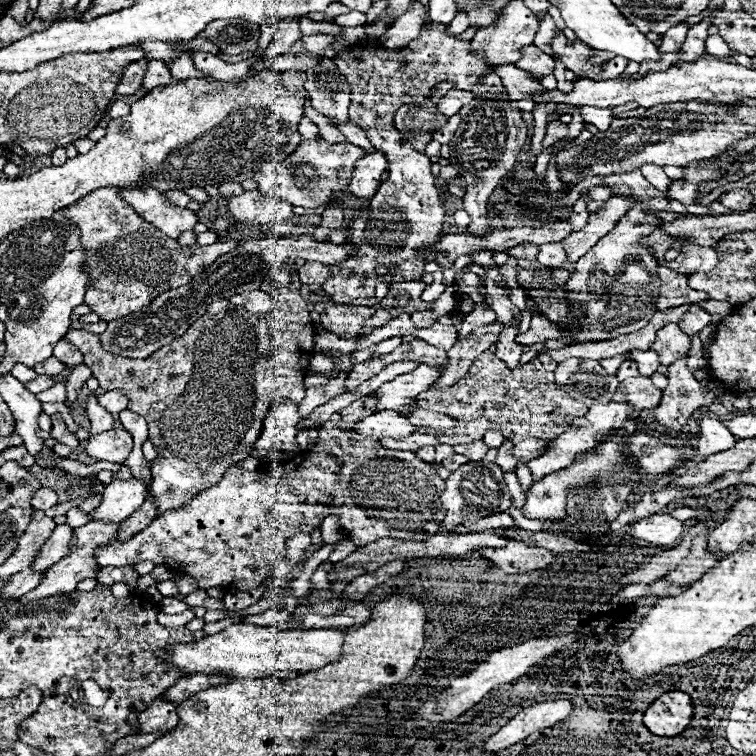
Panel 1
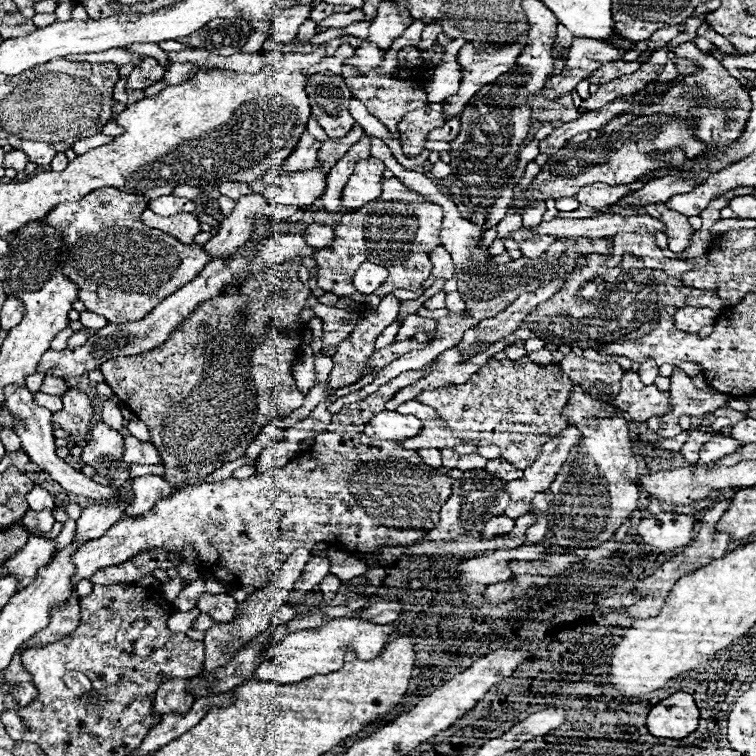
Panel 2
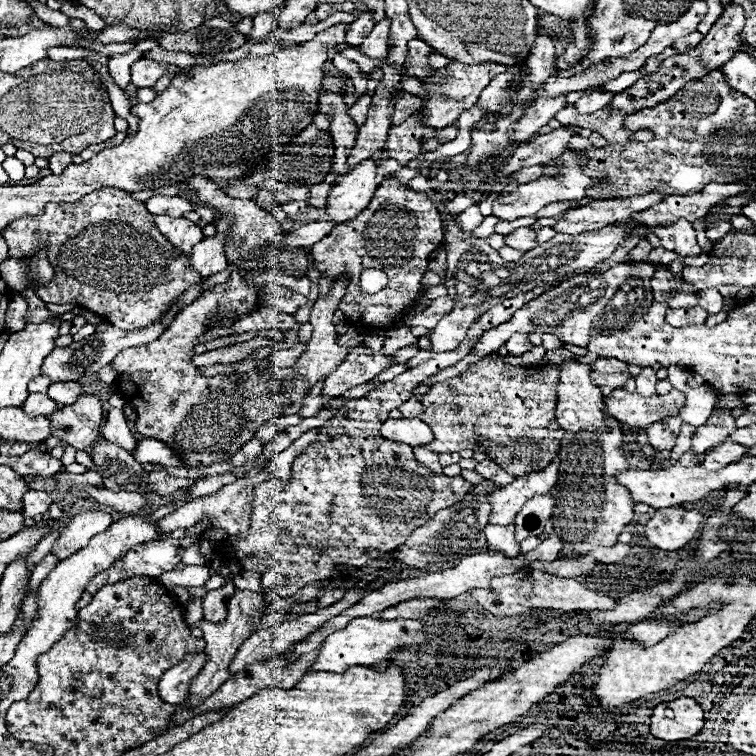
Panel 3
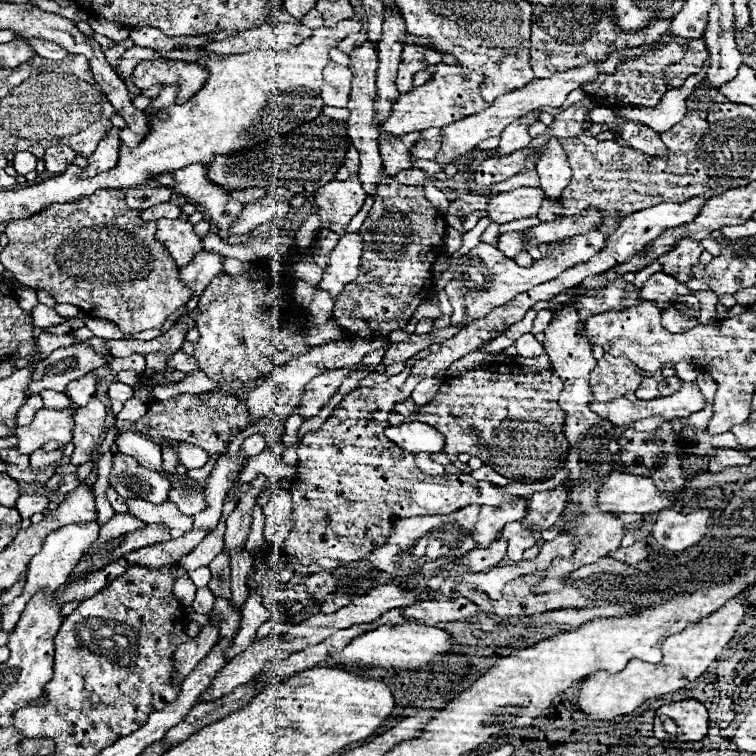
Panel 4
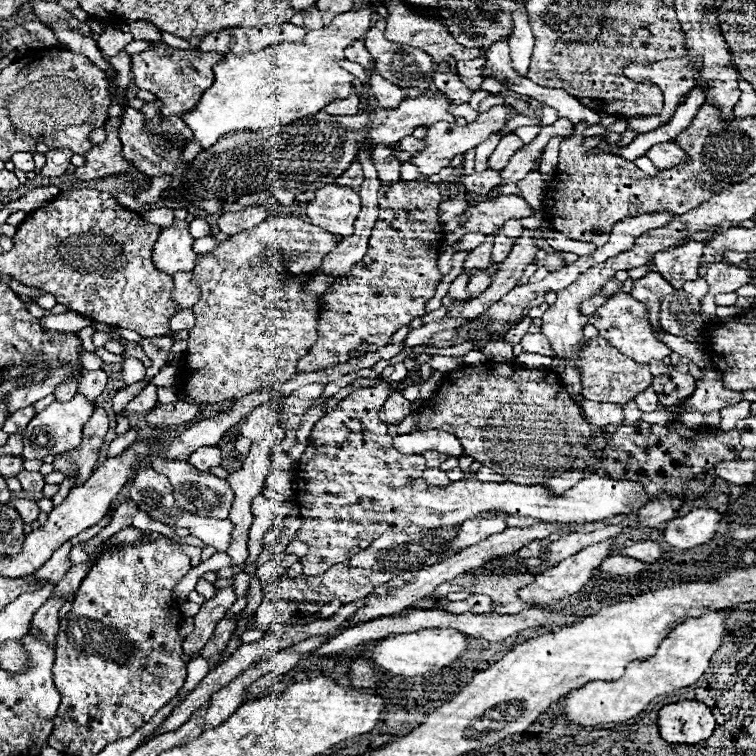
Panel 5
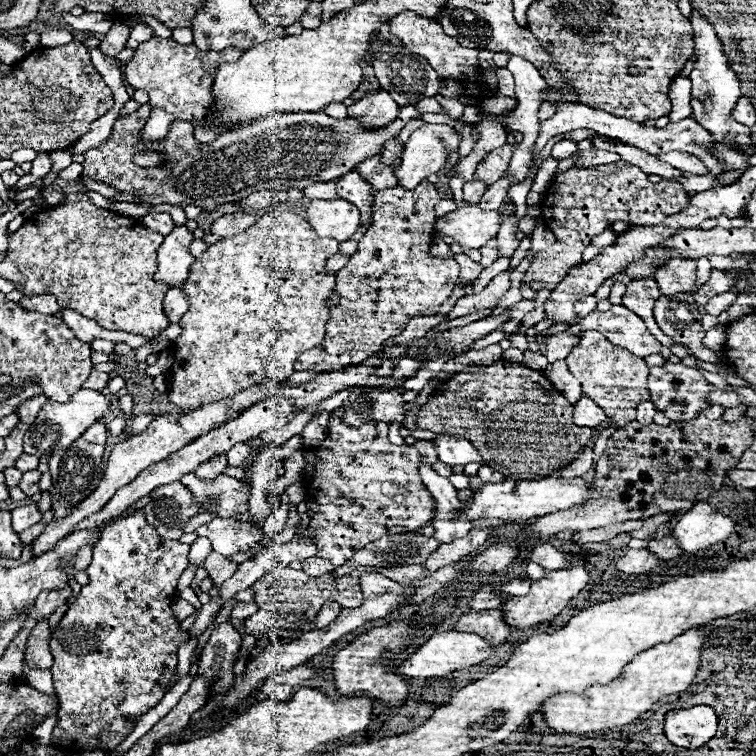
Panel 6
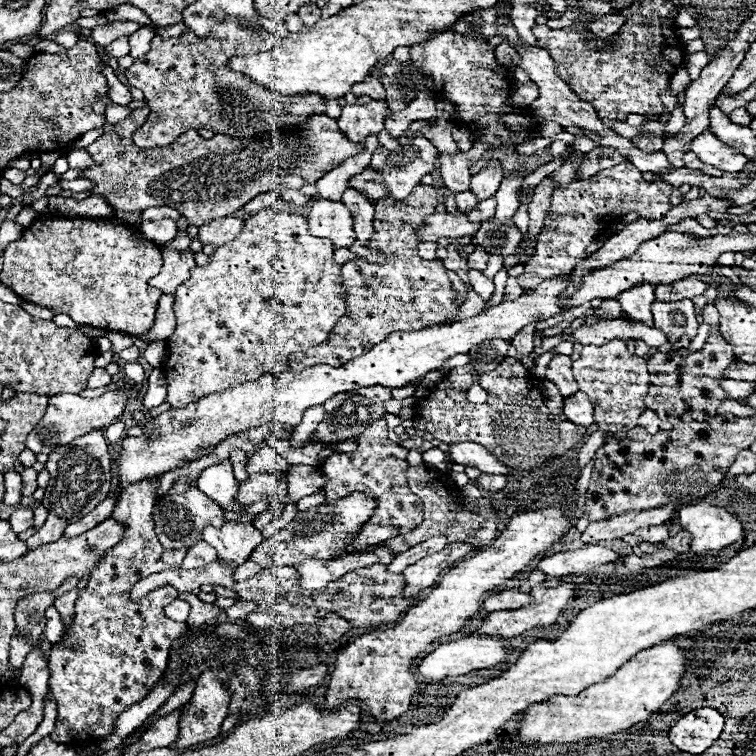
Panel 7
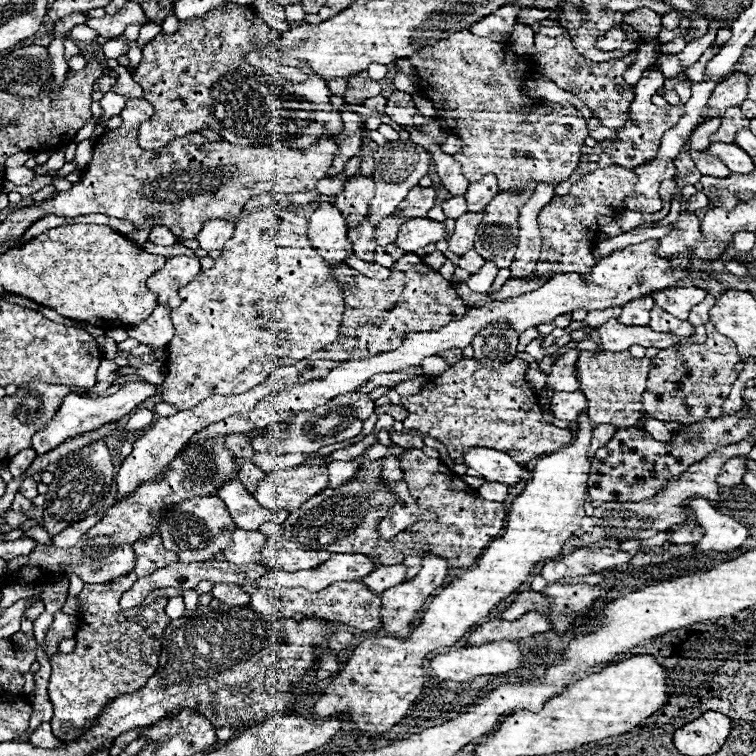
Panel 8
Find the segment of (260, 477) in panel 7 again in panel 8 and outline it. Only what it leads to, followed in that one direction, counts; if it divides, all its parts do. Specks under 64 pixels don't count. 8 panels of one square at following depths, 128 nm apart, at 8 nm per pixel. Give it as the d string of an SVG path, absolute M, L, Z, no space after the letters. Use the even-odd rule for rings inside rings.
M316 456L298 468L270 472L252 496L268 510L298 510L306 500L326 488L328 476L324 476L324 470L318 470L322 464L322 458Z

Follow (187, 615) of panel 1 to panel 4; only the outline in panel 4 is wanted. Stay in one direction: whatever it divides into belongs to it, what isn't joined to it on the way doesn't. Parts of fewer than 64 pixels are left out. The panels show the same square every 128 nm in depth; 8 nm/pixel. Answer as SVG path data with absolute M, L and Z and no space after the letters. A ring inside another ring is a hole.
M198 588L196 592L196 600L192 602L192 610L198 612L198 614L210 614L212 610L212 604L214 604L214 594L208 590L208 588Z

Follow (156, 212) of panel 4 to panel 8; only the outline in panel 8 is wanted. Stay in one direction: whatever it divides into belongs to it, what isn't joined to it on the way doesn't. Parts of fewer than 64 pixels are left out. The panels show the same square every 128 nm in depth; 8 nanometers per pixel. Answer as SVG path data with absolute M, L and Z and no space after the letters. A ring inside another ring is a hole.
M154 226L148 240L154 242L154 244L158 244L158 246L170 246L170 244L176 244L176 236L174 236L166 226Z

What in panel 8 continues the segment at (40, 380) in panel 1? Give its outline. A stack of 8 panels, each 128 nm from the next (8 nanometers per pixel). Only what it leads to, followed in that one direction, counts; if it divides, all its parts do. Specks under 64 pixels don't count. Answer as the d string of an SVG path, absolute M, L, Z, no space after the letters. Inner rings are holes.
M102 360L100 368L98 368L98 374L96 374L96 380L98 382L110 382L114 384L120 376L118 376L118 364L114 364L114 360Z

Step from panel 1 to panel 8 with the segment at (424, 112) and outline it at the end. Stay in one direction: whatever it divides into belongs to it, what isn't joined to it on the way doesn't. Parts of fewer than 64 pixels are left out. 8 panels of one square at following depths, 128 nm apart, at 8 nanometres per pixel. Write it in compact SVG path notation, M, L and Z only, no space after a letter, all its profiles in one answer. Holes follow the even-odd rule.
M352 176L346 180L344 190L336 196L334 206L346 216L348 228L358 226L370 210L370 200L374 198L376 184L372 176Z

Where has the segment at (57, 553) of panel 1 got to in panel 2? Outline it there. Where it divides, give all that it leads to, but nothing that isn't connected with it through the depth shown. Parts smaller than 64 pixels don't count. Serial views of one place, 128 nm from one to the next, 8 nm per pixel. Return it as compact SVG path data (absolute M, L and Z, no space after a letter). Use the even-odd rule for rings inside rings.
M30 536L26 546L4 566L10 570L10 574L20 578L20 588L26 588L28 584L34 582L38 568L50 562L52 554L56 552L56 542L52 538L40 538L40 536Z

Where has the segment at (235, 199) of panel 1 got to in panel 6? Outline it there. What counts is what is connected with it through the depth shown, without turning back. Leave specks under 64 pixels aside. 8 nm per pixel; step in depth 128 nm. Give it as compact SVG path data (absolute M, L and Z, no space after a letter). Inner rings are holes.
M174 286L166 292L166 298L164 298L164 312L166 316L170 318L172 324L178 324L182 314L186 314L186 310L190 308L190 302L184 294L184 290L180 286Z

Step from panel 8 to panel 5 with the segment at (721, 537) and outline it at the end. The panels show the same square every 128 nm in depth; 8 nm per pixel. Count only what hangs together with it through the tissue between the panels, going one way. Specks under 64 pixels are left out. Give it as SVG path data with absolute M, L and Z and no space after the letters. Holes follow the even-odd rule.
M696 508L682 518L674 518L666 522L664 540L678 548L688 550L712 540L718 530L720 514L712 508Z

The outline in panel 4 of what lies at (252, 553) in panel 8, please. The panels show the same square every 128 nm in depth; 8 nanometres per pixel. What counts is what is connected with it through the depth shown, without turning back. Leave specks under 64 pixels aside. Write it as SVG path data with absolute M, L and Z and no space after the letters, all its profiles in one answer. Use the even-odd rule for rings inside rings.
M128 498L126 500L128 512L148 524L166 524L170 528L178 528L178 530L190 530L192 528L192 516L182 514L172 502L164 502L164 504L152 504L152 502L144 502L144 500L136 500L136 498Z

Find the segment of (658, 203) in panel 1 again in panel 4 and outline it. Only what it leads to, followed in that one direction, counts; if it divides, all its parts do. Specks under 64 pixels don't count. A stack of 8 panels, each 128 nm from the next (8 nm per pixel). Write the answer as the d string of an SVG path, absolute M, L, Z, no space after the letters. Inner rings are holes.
M680 238L674 246L674 250L662 254L658 260L662 264L662 270L680 282L688 282L692 278L692 268L698 264L698 258L702 254L702 244L694 242L690 238Z

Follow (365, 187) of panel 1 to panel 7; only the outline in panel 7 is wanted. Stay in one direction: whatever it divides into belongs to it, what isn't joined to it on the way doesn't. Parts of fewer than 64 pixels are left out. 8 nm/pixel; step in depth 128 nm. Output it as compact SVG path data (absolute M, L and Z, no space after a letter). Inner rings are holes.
M318 198L312 202L308 214L310 234L330 238L336 248L348 248L356 240L354 218L342 202Z

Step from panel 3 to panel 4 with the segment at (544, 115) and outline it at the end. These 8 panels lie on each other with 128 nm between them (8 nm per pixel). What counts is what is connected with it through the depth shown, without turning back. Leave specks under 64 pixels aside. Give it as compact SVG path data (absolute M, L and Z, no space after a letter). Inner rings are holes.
M530 112L518 120L514 120L510 126L506 126L506 130L502 132L502 140L500 140L500 146L496 148L496 156L506 156L506 154L512 154L514 150L520 150L524 146L530 144L530 134L528 134L528 128L530 124L538 122L540 120L540 112Z

